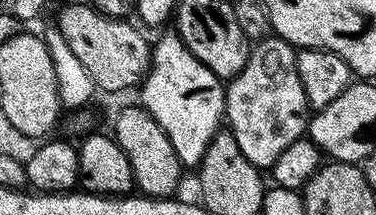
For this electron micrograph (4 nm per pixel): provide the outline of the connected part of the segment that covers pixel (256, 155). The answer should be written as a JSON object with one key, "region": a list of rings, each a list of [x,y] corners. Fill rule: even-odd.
{"region":[[[268,36],[252,45],[251,55],[238,76],[226,83],[225,122],[237,140],[245,160],[260,168],[274,166],[277,156],[309,130],[309,107],[301,72],[297,72],[297,50],[284,38]]]}

